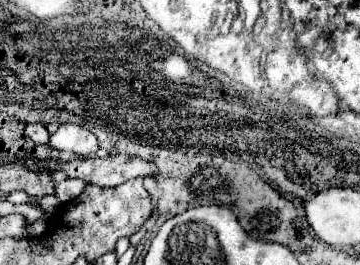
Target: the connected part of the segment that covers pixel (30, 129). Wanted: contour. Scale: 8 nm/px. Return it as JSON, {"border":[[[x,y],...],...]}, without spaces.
{"border":[[[27,124],[25,126],[25,136],[31,138],[35,144],[47,144],[49,142],[49,134],[47,134],[43,124]]]}

